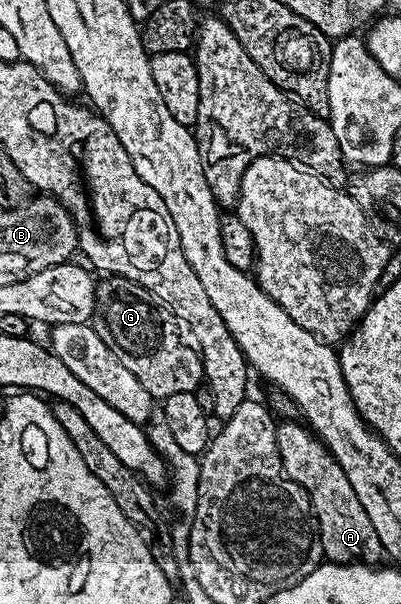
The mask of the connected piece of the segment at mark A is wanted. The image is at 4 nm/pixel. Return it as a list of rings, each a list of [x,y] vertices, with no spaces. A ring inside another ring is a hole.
[[[283,420],[278,423],[275,435],[277,448],[283,461],[283,473],[294,485],[300,486],[311,498],[311,511],[315,513],[315,523],[319,525],[319,539],[323,556],[329,562],[362,562],[364,564],[379,564],[384,561],[383,545],[377,540],[377,532],[365,508],[361,508],[361,500],[357,500],[357,492],[353,492],[353,484],[349,484],[349,476],[337,464],[330,450],[319,441],[318,437],[306,425],[295,420]]]

